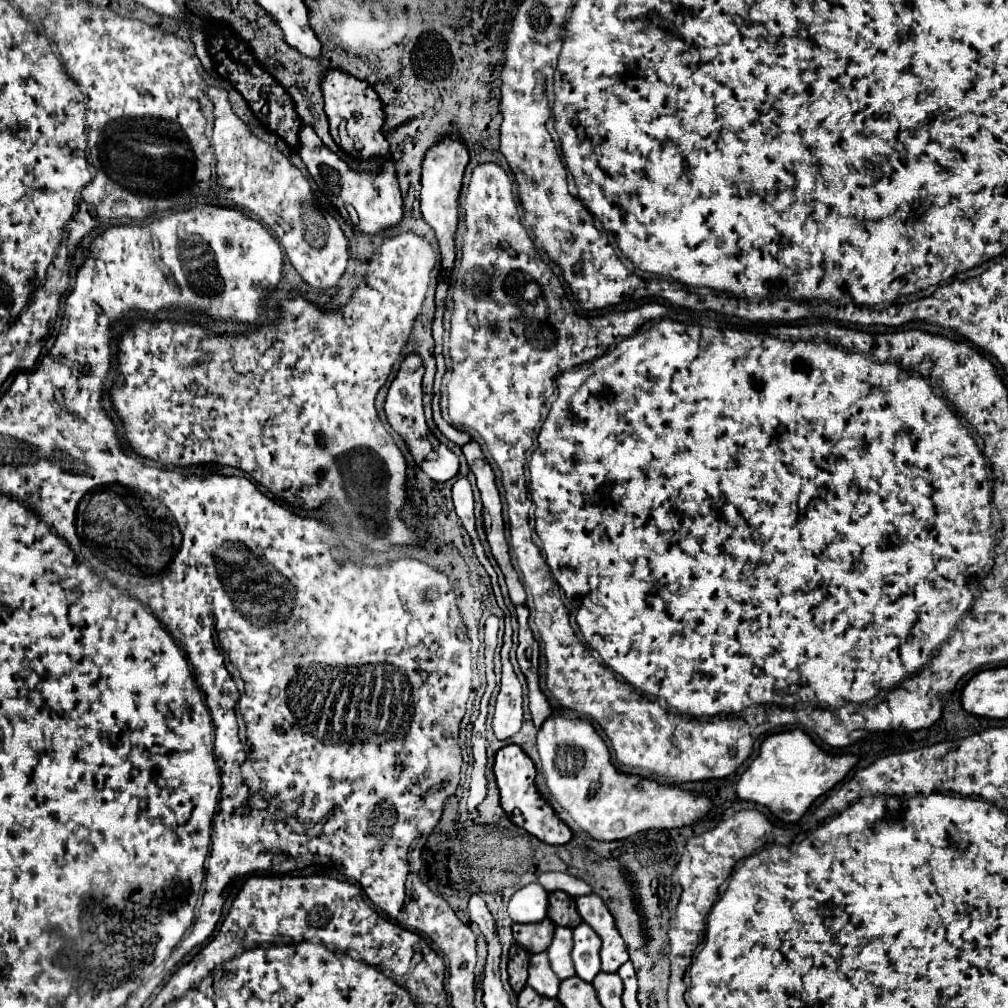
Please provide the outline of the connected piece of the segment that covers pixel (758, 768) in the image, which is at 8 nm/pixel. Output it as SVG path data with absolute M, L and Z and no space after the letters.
M802 729L774 733L762 743L760 755L744 771L738 783L738 797L768 807L784 823L796 823L814 799L840 783L856 763L856 755L832 755L820 749Z

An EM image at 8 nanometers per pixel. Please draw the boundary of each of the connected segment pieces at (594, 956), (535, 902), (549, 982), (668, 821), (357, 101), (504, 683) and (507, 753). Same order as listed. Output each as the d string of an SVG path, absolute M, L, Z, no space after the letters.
M582 923L574 929L574 949L572 961L576 967L576 975L584 981L592 981L600 973L600 937L596 931Z
M538 883L518 889L508 903L508 913L514 923L538 923L546 917L546 909L548 893Z
M542 951L542 953L530 957L528 985L530 985L532 989L536 989L538 993L542 993L544 997L554 999L554 997L558 995L560 979L558 979L556 973L552 971L550 961L548 961L548 953L546 953L546 951Z
M548 717L538 729L538 753L550 793L598 841L626 839L646 829L694 825L712 809L712 801L706 795L618 771L610 761L606 743L584 719Z
M330 69L322 75L322 95L324 95L324 111L330 121L330 135L340 145L340 125L346 127L348 137L354 141L354 147L360 149L360 155L364 159L380 155L388 155L388 141L382 135L382 123L384 123L384 111L378 95L366 81L358 81L356 77L350 77L342 69Z
M506 629L504 643L502 643L502 679L500 679L500 693L496 699L496 713L494 713L494 735L498 739L510 739L520 731L522 725L522 685L512 669L510 663L510 649L512 649L512 629Z
M504 745L496 753L494 763L494 775L500 789L500 801L504 811L508 813L510 821L514 821L518 827L526 829L530 835L538 837L540 841L548 845L566 845L572 839L570 827L554 813L554 809L542 799L542 795L536 789L536 769L532 759L518 747L518 745Z

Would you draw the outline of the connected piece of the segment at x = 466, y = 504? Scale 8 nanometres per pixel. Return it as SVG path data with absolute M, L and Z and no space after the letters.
M460 477L460 479L454 481L454 485L452 485L452 501L454 501L454 507L456 507L458 517L460 517L462 523L464 523L464 529L466 529L468 535L472 537L472 543L474 543L474 551L476 551L478 561L484 565L484 569L486 569L488 575L492 577L492 585L494 585L496 597L500 597L500 587L496 585L496 571L492 569L488 557L484 555L482 543L480 543L478 533L476 533L476 527L474 527L474 499L472 499L470 481L468 481L466 477Z

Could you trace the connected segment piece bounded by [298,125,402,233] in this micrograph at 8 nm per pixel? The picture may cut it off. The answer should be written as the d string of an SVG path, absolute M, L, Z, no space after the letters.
M302 125L298 139L300 139L298 153L300 153L306 169L314 177L314 181L320 187L332 189L342 203L350 203L356 209L358 219L360 219L360 231L378 233L378 231L384 231L384 229L400 223L400 219L402 219L402 197L400 197L394 165L390 159L384 161L382 171L376 175L374 173L360 173L360 171L350 169L336 153L332 153L322 143L322 139L314 133L314 129L310 129L310 125Z

